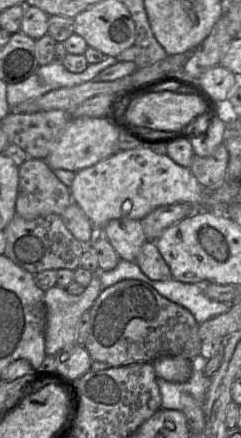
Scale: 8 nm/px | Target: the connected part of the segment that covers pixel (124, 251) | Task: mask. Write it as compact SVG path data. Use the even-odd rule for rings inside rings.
M113 219L102 229L102 235L112 245L120 259L135 262L137 255L148 240L140 220Z

